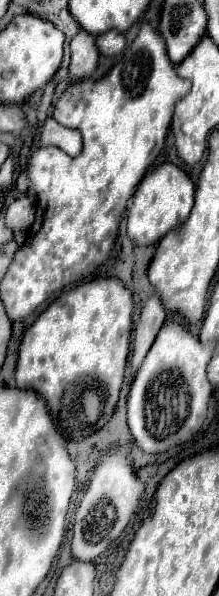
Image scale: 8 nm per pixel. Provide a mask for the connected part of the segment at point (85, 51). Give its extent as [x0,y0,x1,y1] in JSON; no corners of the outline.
[69,30,99,84]

